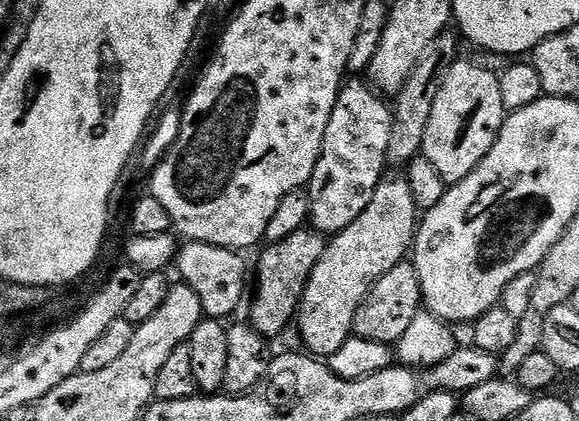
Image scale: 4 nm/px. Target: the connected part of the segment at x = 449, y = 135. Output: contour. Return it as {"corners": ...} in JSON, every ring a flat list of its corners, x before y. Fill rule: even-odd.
{"corners":[[457,60,447,69,437,100,433,100,433,113,429,116,429,128,425,128,422,153,449,184,465,180,465,176,472,174,477,164,481,164,489,148,493,148,504,117,499,74,475,62]]}

